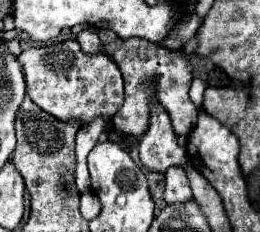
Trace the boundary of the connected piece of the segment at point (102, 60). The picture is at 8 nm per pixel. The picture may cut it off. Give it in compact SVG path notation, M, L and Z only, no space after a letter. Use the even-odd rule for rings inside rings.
M62 41L50 47L26 49L18 55L24 69L26 93L58 121L80 121L88 125L94 117L114 117L124 101L122 73L108 55L86 55L78 41Z

